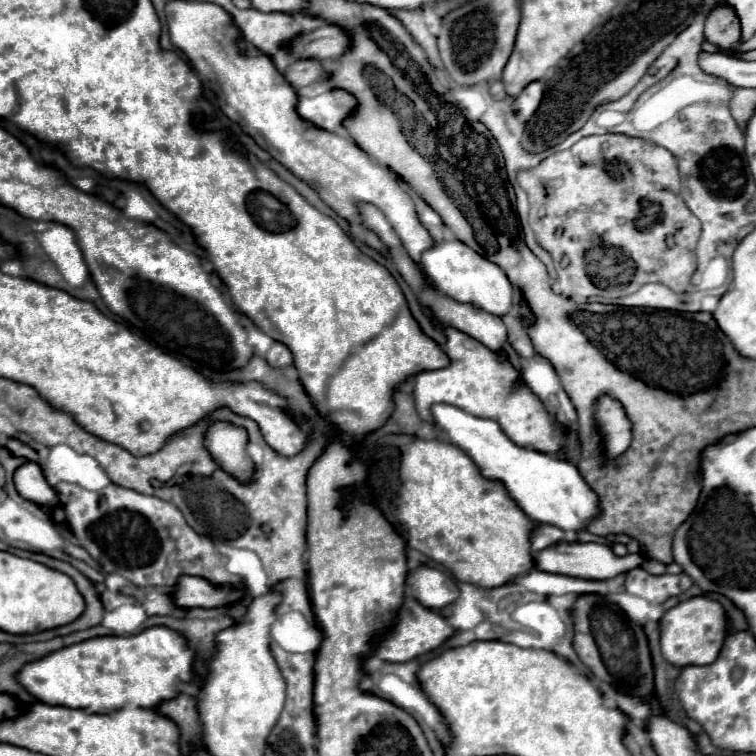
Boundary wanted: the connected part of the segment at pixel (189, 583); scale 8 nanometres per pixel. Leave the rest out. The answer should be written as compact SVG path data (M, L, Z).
M181 575L173 587L171 599L181 609L213 609L213 607L225 607L233 601L237 601L243 595L239 589L223 589L217 585L211 585L209 581L203 581L201 577L189 577Z

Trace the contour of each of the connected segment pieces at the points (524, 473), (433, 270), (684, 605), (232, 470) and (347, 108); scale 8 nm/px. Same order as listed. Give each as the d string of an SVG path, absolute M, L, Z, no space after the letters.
M439 403L431 407L431 413L435 417L433 433L463 449L481 469L483 477L503 481L509 495L531 519L555 525L563 531L579 533L585 531L587 525L601 515L599 495L583 481L583 477L571 461L563 461L547 453L519 447L499 429L497 421L473 417L461 411L459 407Z
M461 241L435 243L431 249L421 253L421 265L423 265L425 273L429 275L429 279L433 281L433 285L437 285L437 289L443 295L453 297L455 301L477 305L477 307L485 309L487 313L493 313L499 317L509 313L513 307L515 291L511 289L507 275L495 263L487 261L485 257L475 253L471 247L467 247Z
M693 597L677 603L661 617L659 635L661 653L669 663L677 667L709 665L717 659L719 649L723 647L723 641L727 637L727 617L721 603L711 601L707 597Z
M215 421L207 429L203 445L225 473L241 483L251 483L255 463L247 455L247 441L249 437L243 427L235 427L227 421Z
M329 89L327 93L317 95L313 99L301 97L297 111L303 119L311 121L313 125L333 131L343 123L343 117L351 113L351 105L355 105L355 97L343 93L341 89Z

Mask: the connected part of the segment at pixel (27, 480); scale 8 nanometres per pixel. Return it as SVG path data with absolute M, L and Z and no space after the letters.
M25 461L21 467L17 467L17 471L13 475L13 481L15 481L17 493L23 499L33 501L33 503L37 503L41 507L53 507L55 505L57 493L47 483L47 479L45 479L39 463Z

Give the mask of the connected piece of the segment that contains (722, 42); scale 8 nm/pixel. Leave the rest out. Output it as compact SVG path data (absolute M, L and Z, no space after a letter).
M717 3L709 11L705 19L705 39L723 49L727 55L733 55L733 51L741 45L741 21L731 7Z

